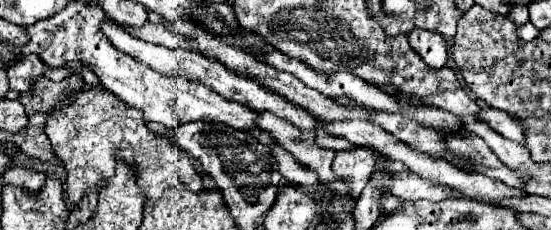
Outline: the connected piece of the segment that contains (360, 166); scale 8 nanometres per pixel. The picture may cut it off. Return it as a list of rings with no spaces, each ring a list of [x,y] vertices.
[[[364,146],[356,148],[352,152],[336,152],[332,170],[340,182],[348,184],[350,202],[356,202],[358,196],[362,194],[364,184],[370,180],[374,164],[376,162],[372,158],[372,150],[364,148]]]

